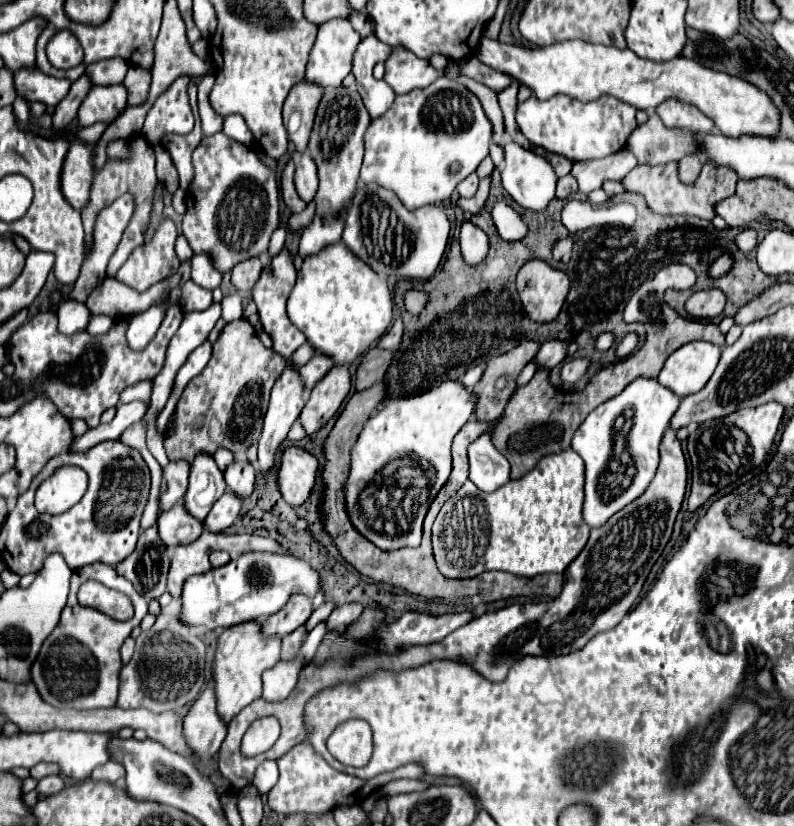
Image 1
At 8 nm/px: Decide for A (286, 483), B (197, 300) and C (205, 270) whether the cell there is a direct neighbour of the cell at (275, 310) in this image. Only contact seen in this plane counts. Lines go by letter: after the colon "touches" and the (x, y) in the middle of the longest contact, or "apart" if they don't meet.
A: apart
B: apart
C: apart

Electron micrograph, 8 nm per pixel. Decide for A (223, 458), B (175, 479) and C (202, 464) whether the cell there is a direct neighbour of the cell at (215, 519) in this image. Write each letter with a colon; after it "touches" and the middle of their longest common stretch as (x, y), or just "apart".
A: apart
B: apart
C: touches (212, 505)

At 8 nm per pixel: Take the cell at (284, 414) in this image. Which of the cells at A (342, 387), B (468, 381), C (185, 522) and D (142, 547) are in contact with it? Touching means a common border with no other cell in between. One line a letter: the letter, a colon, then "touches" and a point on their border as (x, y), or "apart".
A: touches (304, 405)
B: apart
C: apart
D: apart

